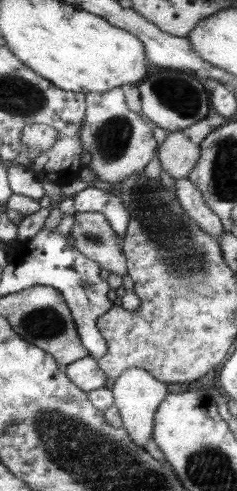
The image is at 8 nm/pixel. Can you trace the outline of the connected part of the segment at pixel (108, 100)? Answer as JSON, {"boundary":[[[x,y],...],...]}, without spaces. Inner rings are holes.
{"boundary":[[[123,88],[109,90],[105,94],[89,92],[87,94],[89,114],[85,120],[85,130],[81,132],[81,144],[85,144],[85,152],[91,154],[89,170],[111,186],[123,184],[133,174],[145,172],[147,166],[155,160],[157,140],[153,136],[155,124],[147,120],[143,114],[135,114],[129,110],[125,102]]]}

